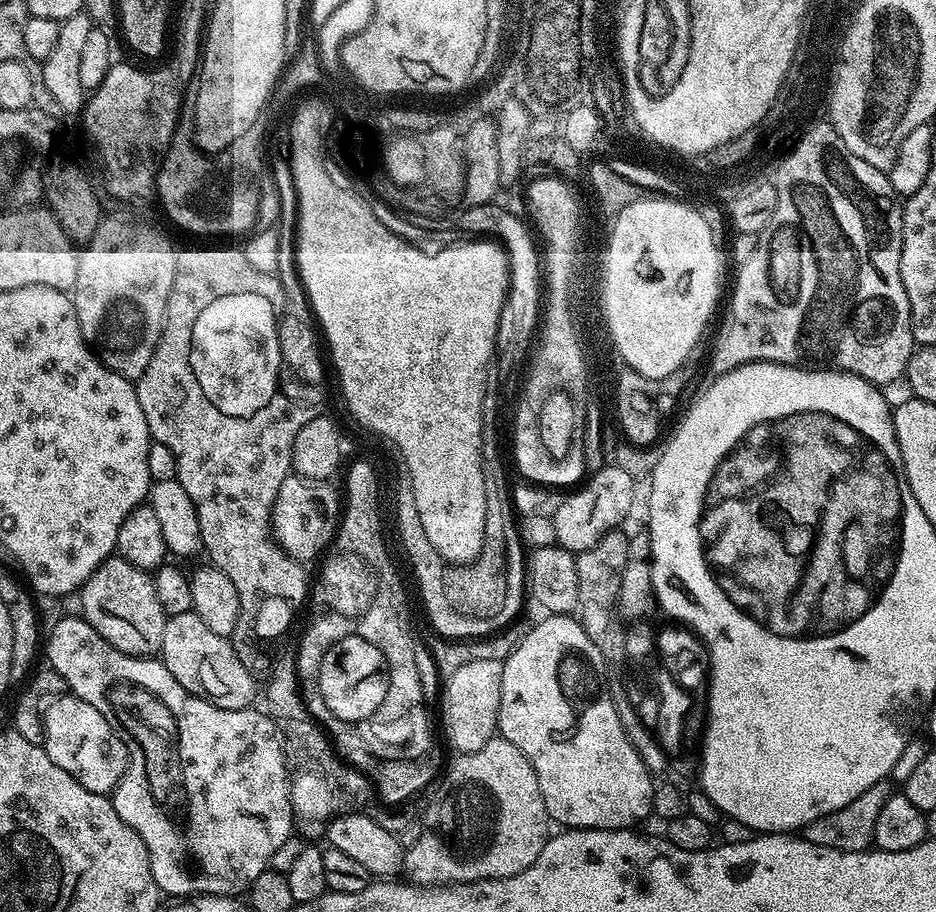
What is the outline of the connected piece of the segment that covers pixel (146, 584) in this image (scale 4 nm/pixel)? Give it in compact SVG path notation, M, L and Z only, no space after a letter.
M113 554L93 570L92 577L79 589L79 596L83 619L106 642L132 656L148 658L159 653L166 617L162 602L158 602L156 581L145 569L134 566L125 556Z

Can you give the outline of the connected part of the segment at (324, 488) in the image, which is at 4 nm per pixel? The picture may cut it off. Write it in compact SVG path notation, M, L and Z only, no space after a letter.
M289 474L278 490L278 498L273 508L274 538L285 552L291 552L296 560L309 562L323 553L337 533L337 521L332 521L328 512L339 513L342 508L341 493L331 488L331 483L311 480L299 474Z

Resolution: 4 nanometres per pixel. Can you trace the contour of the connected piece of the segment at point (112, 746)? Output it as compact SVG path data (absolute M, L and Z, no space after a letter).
M71 694L55 697L43 709L42 715L43 748L53 762L72 775L86 790L111 793L128 769L128 751L118 734L112 732L110 722L106 722L106 718L102 718L102 714L98 714L90 702L82 702Z

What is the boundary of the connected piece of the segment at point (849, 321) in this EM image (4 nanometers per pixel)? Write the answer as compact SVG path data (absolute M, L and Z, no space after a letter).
M818 128L812 132L804 144L797 149L796 155L774 173L776 180L776 205L772 208L772 217L768 225L756 237L754 252L745 262L739 265L740 273L736 276L736 289L732 292L732 321L728 329L720 336L720 341L710 352L712 368L716 374L732 372L744 364L787 364L789 366L804 365L812 370L835 370L849 372L862 380L877 386L883 386L891 380L901 379L908 367L908 360L914 351L912 338L912 315L906 298L906 290L902 286L900 259L902 258L902 222L904 209L901 197L897 196L894 186L888 181L887 172L879 172L870 162L862 162L862 158L850 156L841 147L839 140L826 128Z

